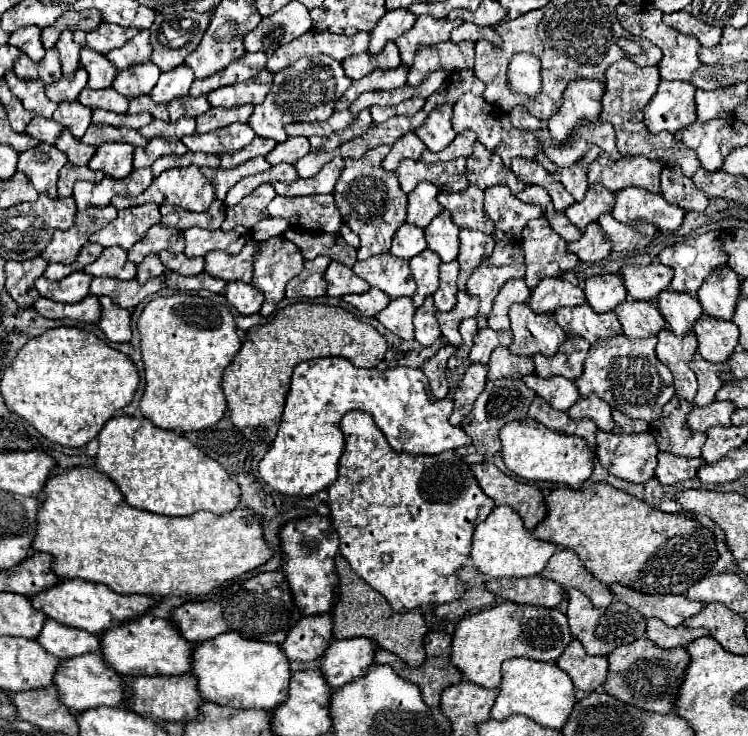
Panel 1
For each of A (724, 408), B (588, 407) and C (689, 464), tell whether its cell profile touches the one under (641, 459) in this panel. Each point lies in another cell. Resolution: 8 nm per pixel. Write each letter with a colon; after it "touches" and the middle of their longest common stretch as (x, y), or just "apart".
A: apart
B: touches (604, 431)
C: touches (657, 463)

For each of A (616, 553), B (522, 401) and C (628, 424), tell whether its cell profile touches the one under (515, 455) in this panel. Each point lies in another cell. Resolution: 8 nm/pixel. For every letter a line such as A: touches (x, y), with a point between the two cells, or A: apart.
A: touches (569, 486)
B: touches (501, 428)
C: apart

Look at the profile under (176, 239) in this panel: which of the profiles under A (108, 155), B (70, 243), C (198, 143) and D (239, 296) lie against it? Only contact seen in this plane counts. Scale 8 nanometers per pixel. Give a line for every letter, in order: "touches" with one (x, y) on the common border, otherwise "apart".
A: apart
B: apart
C: apart
D: apart

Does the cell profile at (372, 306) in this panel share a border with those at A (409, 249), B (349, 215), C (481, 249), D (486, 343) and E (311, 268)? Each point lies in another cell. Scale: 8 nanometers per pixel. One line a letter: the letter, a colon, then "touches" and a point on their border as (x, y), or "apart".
A: apart
B: apart
C: apart
D: apart
E: apart

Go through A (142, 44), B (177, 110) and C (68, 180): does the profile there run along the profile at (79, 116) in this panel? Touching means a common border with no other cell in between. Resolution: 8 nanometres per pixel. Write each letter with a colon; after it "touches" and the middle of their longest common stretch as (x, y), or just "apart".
A: apart
B: apart
C: apart

